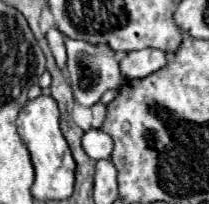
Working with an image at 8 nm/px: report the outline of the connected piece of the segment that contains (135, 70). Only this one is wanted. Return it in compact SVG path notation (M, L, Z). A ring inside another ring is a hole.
M147 48L147 50L137 50L137 52L125 54L119 62L119 68L127 80L135 80L135 78L145 78L145 76L157 72L165 64L167 64L165 52Z

